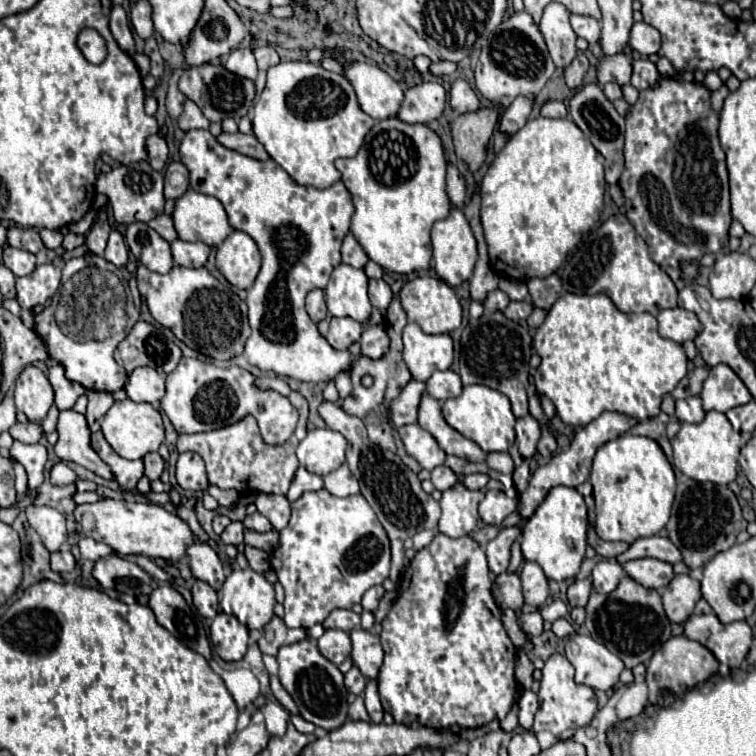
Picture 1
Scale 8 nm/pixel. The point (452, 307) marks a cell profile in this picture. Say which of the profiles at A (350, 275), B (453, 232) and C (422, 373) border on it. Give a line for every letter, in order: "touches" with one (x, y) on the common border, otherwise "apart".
A: apart
B: touches (443, 279)
C: touches (424, 331)

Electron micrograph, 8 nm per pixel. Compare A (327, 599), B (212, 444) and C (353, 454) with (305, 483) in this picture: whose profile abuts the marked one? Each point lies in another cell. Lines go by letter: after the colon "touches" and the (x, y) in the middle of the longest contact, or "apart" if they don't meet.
A: touches (306, 491)
B: touches (292, 479)
C: apart

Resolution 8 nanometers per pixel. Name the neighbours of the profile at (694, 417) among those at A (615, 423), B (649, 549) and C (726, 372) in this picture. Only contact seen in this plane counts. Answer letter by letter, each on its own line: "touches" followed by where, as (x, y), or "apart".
A: apart
B: apart
C: touches (702, 404)

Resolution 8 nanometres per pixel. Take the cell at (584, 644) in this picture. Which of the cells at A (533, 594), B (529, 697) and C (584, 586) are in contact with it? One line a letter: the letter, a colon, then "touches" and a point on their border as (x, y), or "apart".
A: apart
B: apart
C: apart

